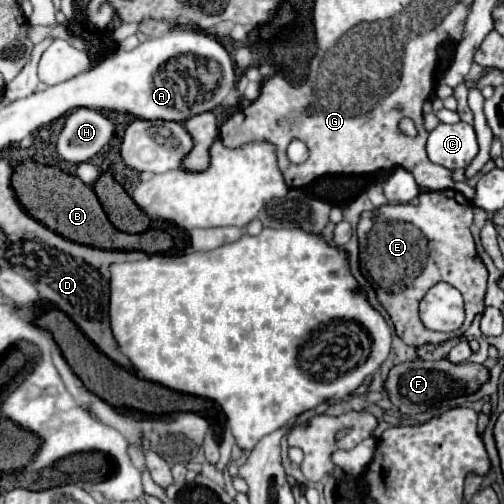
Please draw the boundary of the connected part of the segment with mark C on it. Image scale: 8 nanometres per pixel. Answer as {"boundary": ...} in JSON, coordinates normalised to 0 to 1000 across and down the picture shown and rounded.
{"boundary":[[[871,246],[847,274],[847,310],[855,321],[891,337],[923,333],[950,302],[946,270],[935,246]]]}

